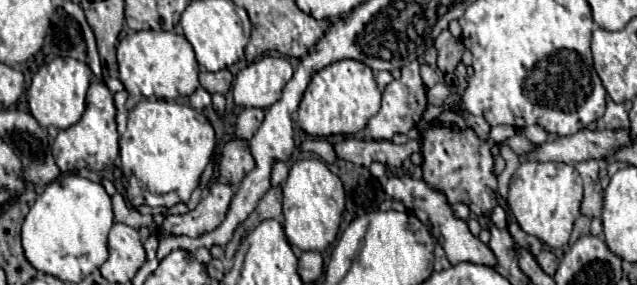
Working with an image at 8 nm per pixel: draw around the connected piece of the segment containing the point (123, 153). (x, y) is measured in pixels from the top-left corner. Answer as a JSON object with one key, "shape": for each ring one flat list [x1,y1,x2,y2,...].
{"shape":[[140,100,128,114,126,132,120,138,119,147,120,166,126,166,126,168,130,166,132,174,146,186,148,192,160,194,160,196,176,192,180,194,180,202,186,204,190,200,190,194,200,184,200,176,212,158,212,152,216,148,216,136,208,118,186,104,164,102,164,100]]}

